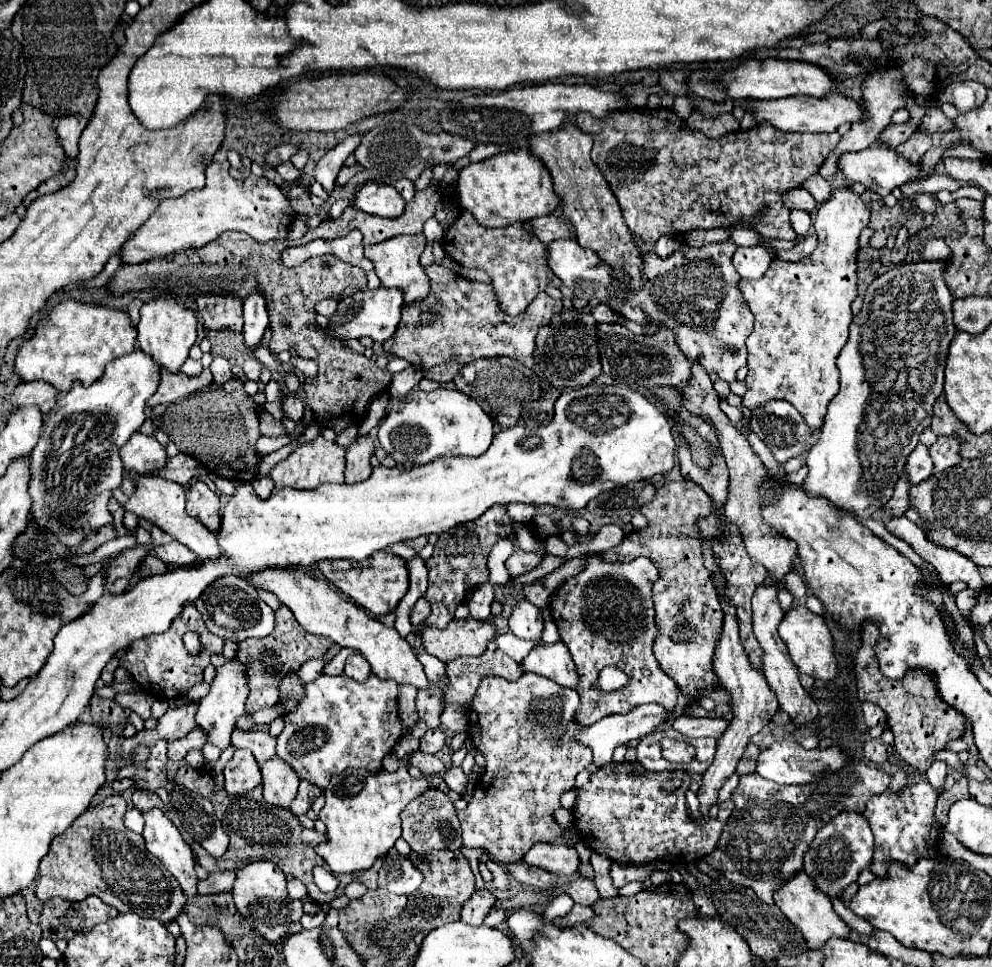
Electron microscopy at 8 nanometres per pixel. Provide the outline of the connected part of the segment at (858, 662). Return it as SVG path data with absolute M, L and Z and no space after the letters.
M875 625L863 627L863 645L855 657L855 685L859 701L877 703L887 713L887 725L895 735L895 749L915 771L925 773L933 763L933 753L941 751L949 741L959 739L965 731L965 717L939 699L933 679L923 671L907 671L901 681L885 681L875 661L873 643L879 637Z

